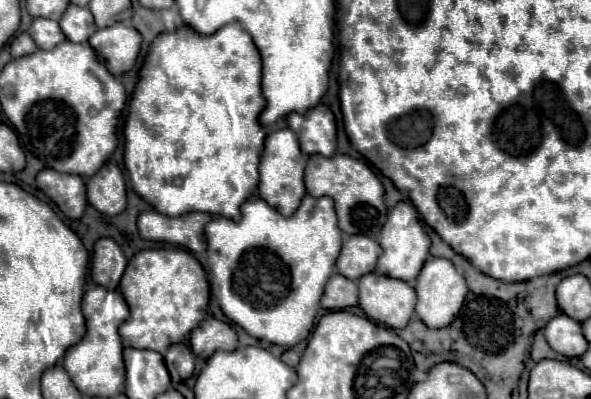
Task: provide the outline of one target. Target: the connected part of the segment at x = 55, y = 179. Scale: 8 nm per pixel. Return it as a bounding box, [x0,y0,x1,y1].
[37,168,87,220]

